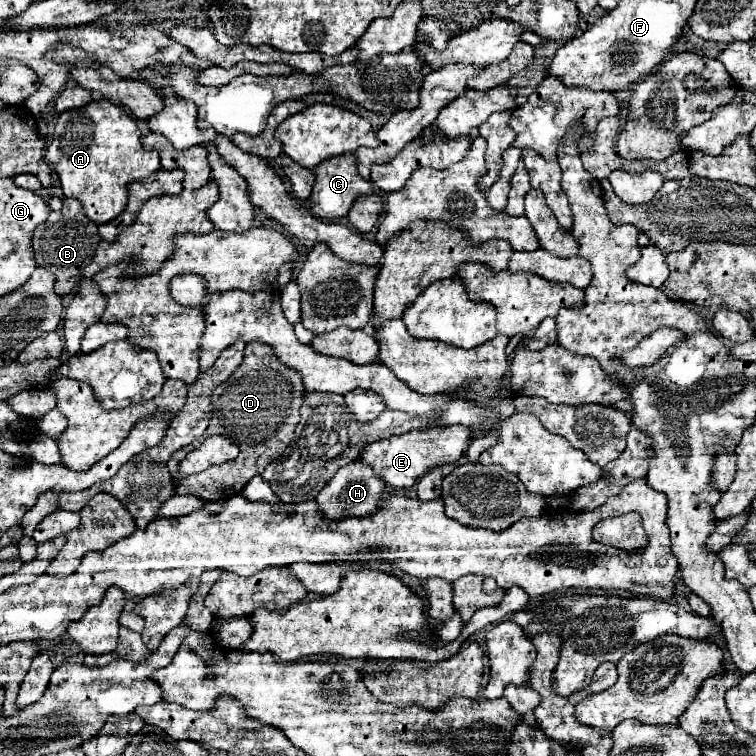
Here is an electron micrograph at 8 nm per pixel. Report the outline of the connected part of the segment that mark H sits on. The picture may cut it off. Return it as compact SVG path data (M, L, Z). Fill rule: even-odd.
M353 461L353 463L343 465L327 481L327 485L317 495L317 503L319 503L321 509L325 509L325 515L329 519L343 519L343 517L349 517L349 515L365 517L379 507L383 489L385 489L385 481L381 481L381 477L377 477L377 473L373 473L373 467L369 467L361 461Z

